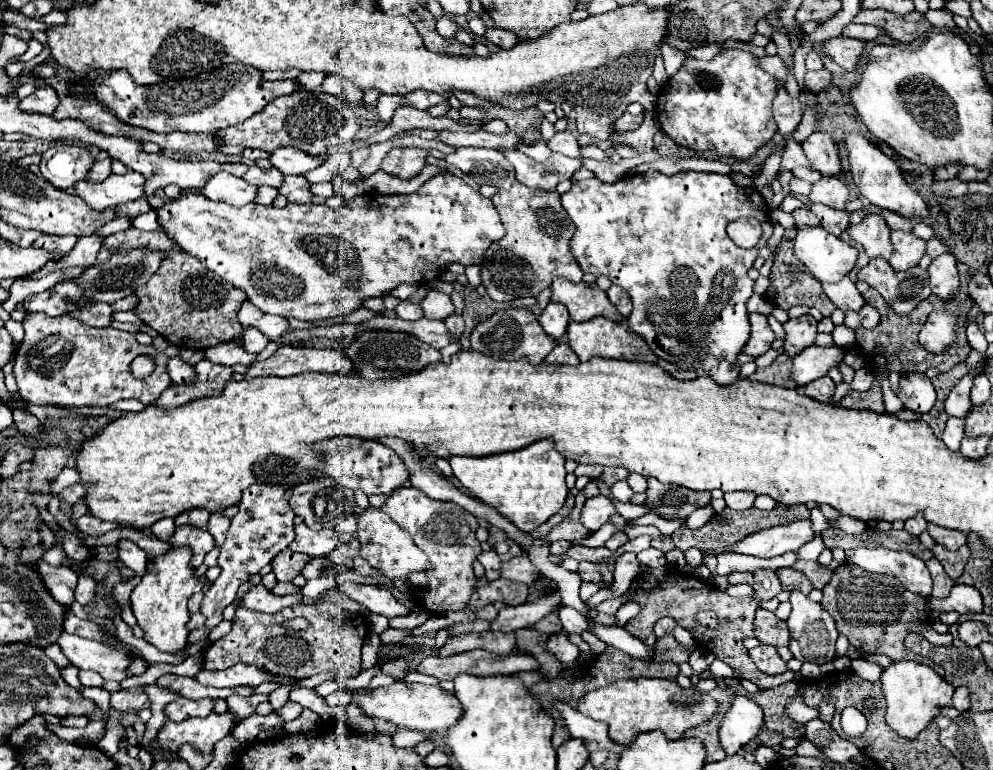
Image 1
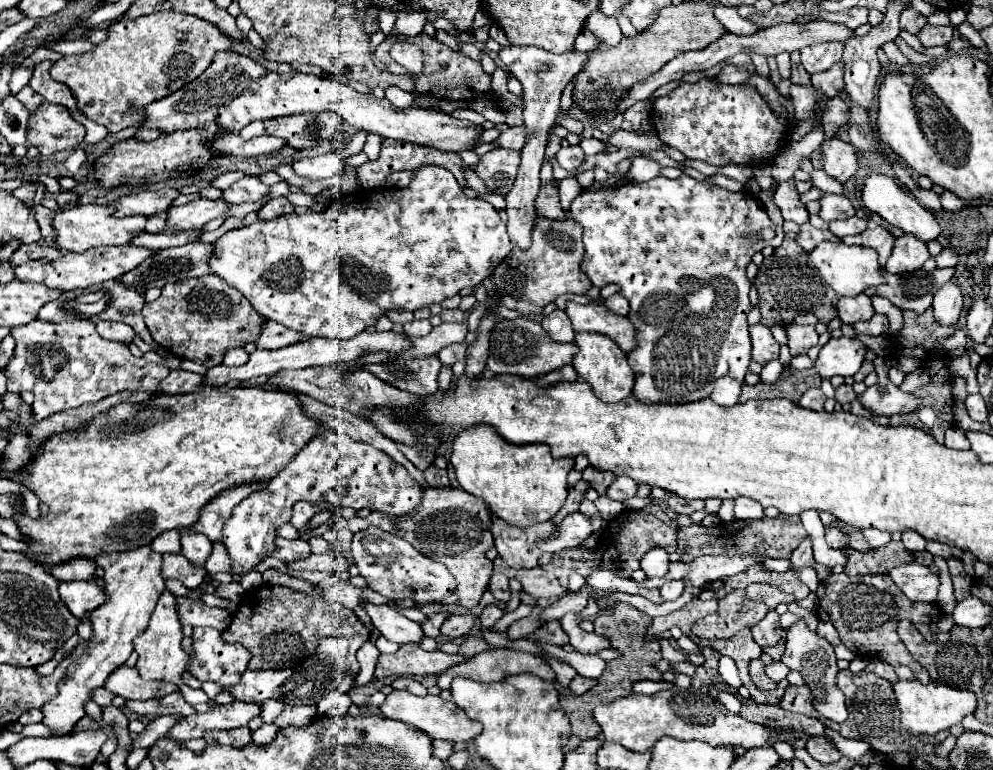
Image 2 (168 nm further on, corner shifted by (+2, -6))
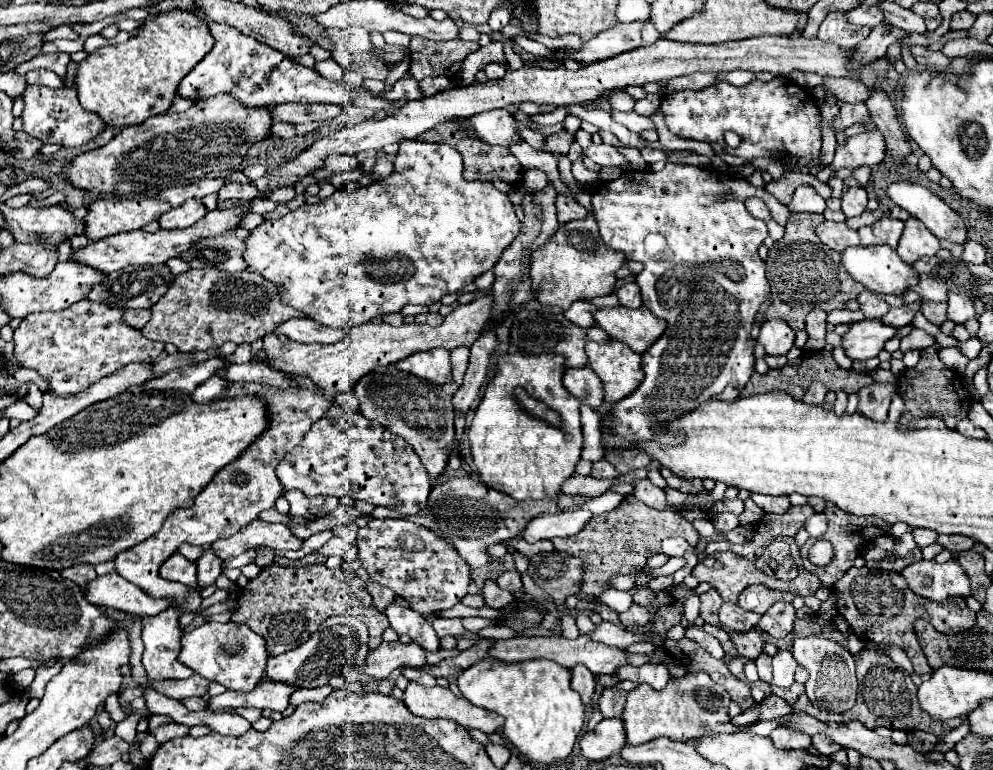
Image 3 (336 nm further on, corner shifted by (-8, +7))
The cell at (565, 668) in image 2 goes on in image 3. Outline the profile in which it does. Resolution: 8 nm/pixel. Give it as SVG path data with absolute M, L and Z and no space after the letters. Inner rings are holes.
M576 664L570 672L572 672L572 680L570 680L572 688L582 696L582 702L590 706L594 702L592 698L594 698L594 688L596 688L594 674L584 664Z

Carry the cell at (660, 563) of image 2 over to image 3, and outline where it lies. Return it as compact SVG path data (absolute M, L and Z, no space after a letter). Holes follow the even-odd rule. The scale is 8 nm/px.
M666 538L666 540L662 540L662 552L666 556L682 556L688 548L690 548L690 544L684 538Z

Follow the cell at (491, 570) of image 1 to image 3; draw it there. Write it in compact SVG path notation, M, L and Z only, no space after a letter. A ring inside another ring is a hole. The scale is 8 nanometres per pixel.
M510 570L510 572L502 572L496 580L496 584L508 592L518 592L522 588L522 582L520 582L520 574L516 570Z

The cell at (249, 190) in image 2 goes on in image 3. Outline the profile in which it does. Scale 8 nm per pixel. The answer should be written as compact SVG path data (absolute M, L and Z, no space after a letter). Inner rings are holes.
M230 182L230 184L224 184L220 190L218 190L218 198L220 200L228 200L228 198L240 198L240 200L252 200L260 194L260 190L252 184L252 182Z

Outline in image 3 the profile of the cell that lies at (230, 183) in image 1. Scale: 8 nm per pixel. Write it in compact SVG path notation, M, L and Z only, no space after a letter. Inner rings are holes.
M190 198L184 204L180 204L178 208L168 210L166 214L160 216L160 228L188 228L194 222L198 222L200 218L204 218L208 212L208 208L202 204L202 200Z

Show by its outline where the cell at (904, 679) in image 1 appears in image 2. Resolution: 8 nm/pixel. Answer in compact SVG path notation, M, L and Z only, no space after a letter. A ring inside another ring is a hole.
M916 679L898 681L898 683L894 683L894 691L898 697L898 707L902 711L902 729L906 729L910 733L936 735L936 733L960 723L968 713L974 713L974 709L976 709L974 693L968 693L964 689L954 689L948 685L940 685L934 681L930 681L928 685L922 685Z

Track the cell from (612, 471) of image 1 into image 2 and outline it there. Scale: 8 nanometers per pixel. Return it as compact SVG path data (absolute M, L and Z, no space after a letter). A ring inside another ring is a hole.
M616 477L616 481L610 485L608 489L608 497L614 501L626 501L630 497L634 497L638 491L638 483L628 479L628 477Z

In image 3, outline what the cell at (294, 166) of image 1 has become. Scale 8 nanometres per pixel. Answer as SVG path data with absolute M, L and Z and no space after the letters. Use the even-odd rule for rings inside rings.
M330 154L324 160L326 160L324 164L330 172L346 172L346 170L358 168L356 156L348 156L348 154Z

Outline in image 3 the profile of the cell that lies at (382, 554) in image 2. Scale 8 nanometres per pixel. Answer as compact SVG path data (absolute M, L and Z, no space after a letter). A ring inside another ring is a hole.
M368 520L368 524L358 530L358 550L358 558L368 570L370 580L380 582L394 590L394 594L406 598L420 614L452 608L468 594L470 566L450 542L410 520Z

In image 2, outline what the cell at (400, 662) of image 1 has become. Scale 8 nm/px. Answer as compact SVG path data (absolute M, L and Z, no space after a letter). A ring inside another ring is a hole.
M398 677L398 679L394 679L394 681L392 681L392 687L394 687L394 689L406 689L406 691L410 691L410 693L414 693L414 695L426 695L426 693L428 693L422 683L418 683L418 681L414 681L414 679L408 679L408 677Z

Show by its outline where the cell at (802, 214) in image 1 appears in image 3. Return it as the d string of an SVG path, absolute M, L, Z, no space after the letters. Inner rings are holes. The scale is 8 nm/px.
M822 222L816 226L816 236L820 238L822 244L826 244L828 248L836 250L836 252L842 252L842 248L848 248L848 246L854 246L854 244L860 244L860 238L858 238L858 232L854 228L846 228L844 222Z

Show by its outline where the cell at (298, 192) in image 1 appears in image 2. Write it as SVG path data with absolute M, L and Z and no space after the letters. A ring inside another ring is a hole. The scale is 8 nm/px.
M286 197L272 199L272 201L268 201L268 203L258 211L258 221L270 221L270 219L274 219L274 217L288 215L288 213L294 213L294 205L292 205Z

